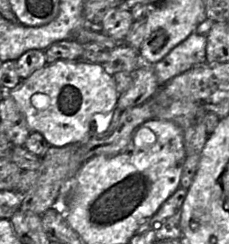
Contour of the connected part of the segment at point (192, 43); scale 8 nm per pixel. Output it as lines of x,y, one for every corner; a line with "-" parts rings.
193,32
162,60
152,64
160,88
173,77
193,67
205,64
207,59
206,44
205,35

